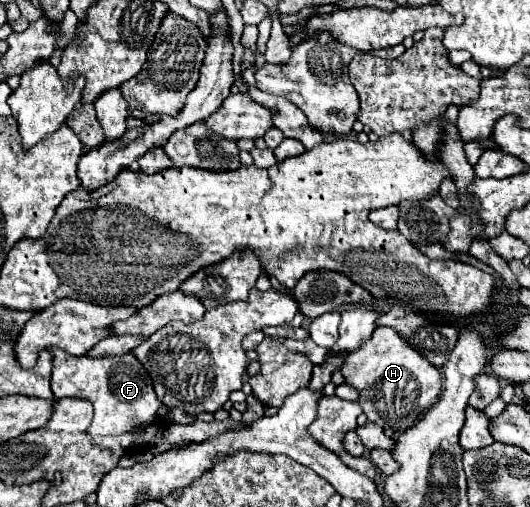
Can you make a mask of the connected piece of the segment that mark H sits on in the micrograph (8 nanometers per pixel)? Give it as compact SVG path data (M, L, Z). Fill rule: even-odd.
M390 327L374 329L374 333L362 341L360 349L346 355L342 375L346 383L360 391L360 405L368 421L380 427L392 427L396 433L414 425L442 391L438 369Z

